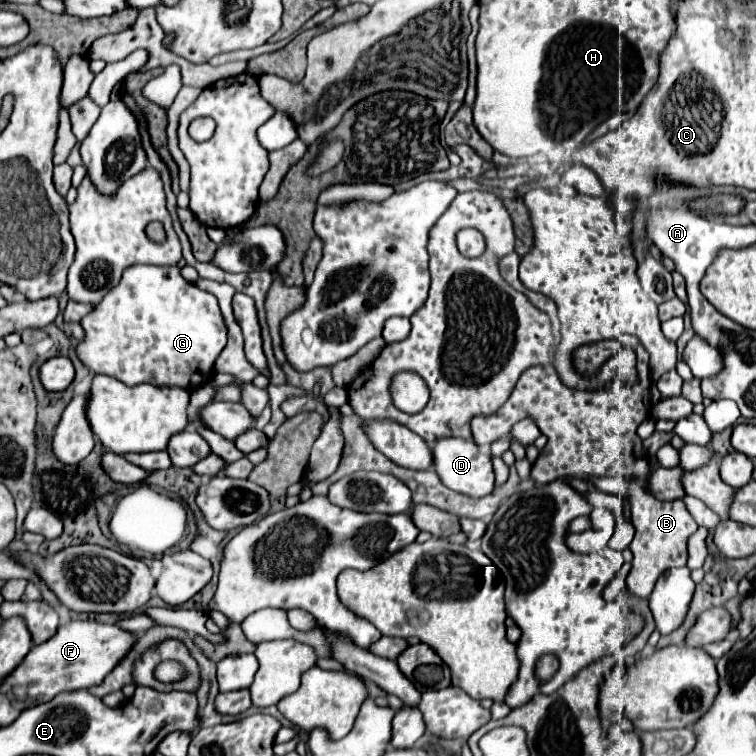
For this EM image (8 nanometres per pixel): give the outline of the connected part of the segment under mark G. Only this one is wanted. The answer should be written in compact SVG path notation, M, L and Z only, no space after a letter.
M137 264L123 272L121 282L103 296L95 308L81 318L81 328L85 332L83 340L75 346L77 358L89 372L105 374L121 380L127 386L155 384L165 388L183 388L193 392L201 384L211 382L213 364L227 342L227 326L219 312L213 294L199 290L195 284L187 282L177 266L147 266Z

